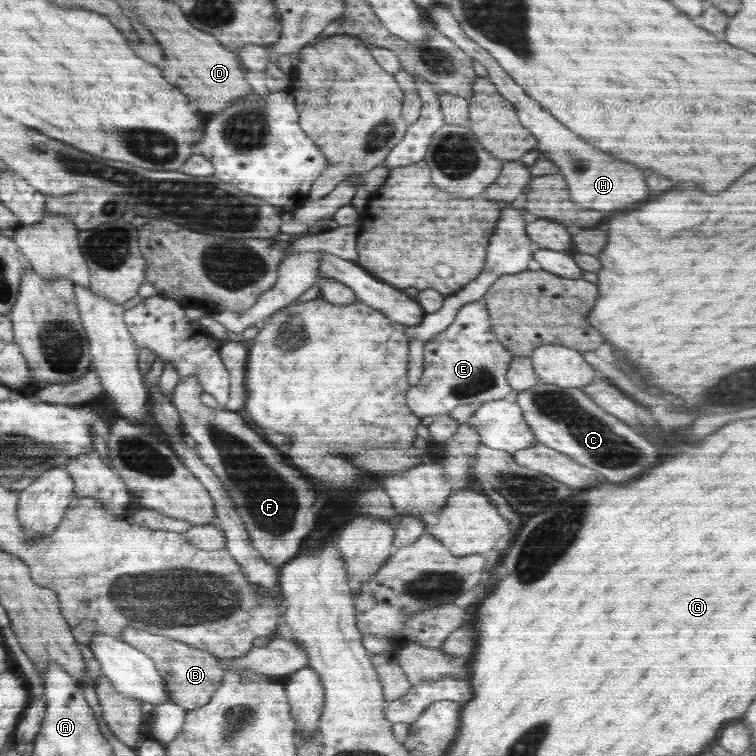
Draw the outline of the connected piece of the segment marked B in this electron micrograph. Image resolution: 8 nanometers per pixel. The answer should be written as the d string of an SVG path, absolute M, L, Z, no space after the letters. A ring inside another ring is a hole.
M124 628L122 639L149 656L160 673L165 687L169 690L172 702L183 706L187 711L204 706L218 690L225 675L223 662L204 649L190 647L170 638L150 634L144 630Z

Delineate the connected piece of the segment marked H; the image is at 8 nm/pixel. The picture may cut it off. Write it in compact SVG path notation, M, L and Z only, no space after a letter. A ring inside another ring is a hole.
M435 2L428 9L426 18L432 22L435 27L446 37L449 38L458 48L461 48L472 60L480 62L482 68L488 71L486 77L494 83L497 91L506 100L509 100L516 109L518 121L522 127L528 130L537 139L537 149L547 160L559 166L562 176L568 182L570 196L574 198L576 204L582 208L590 210L602 210L602 212L620 212L624 208L632 208L636 202L642 202L648 198L648 188L646 188L646 178L640 168L632 164L624 164L622 160L616 160L592 144L588 144L584 138L576 136L570 132L564 124L556 122L540 104L536 104L530 98L524 89L513 81L511 76L506 74L503 68L498 66L498 61L490 56L490 53L482 48L477 42L474 42L458 24L458 21L452 16L451 10L447 4Z

